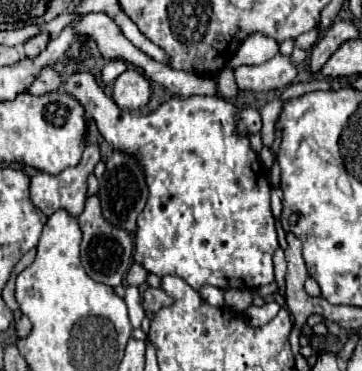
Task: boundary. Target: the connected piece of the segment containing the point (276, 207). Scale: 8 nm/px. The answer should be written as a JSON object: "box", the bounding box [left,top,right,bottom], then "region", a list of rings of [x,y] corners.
{"box":[271,188,283,219],"region":[[[273,188],[271,191],[271,210],[275,219],[281,216],[282,212],[283,192],[278,188]]]}

